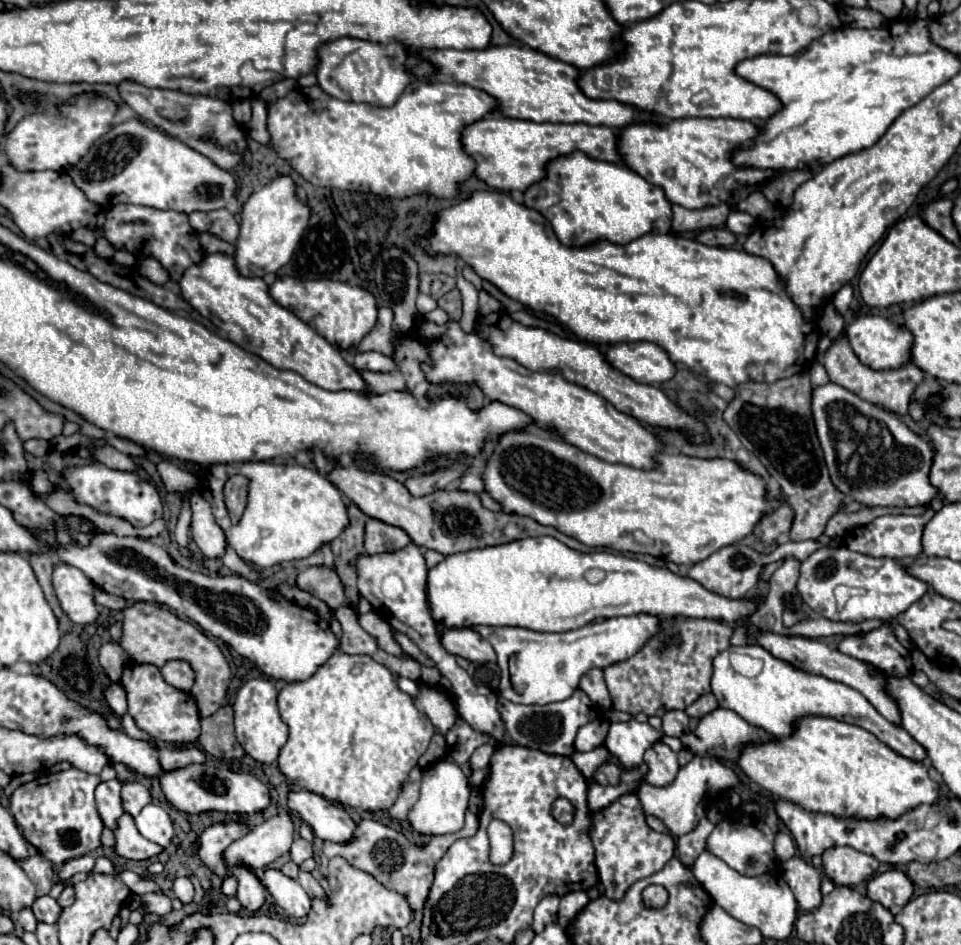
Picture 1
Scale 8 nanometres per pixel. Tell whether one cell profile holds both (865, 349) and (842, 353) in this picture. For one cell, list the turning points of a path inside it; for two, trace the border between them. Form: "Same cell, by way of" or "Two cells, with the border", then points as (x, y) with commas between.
Two cells, with the border (844, 334), (847, 336), (858, 360), (872, 368), (872, 370), (898, 369), (903, 367), (905, 363), (909, 363)

